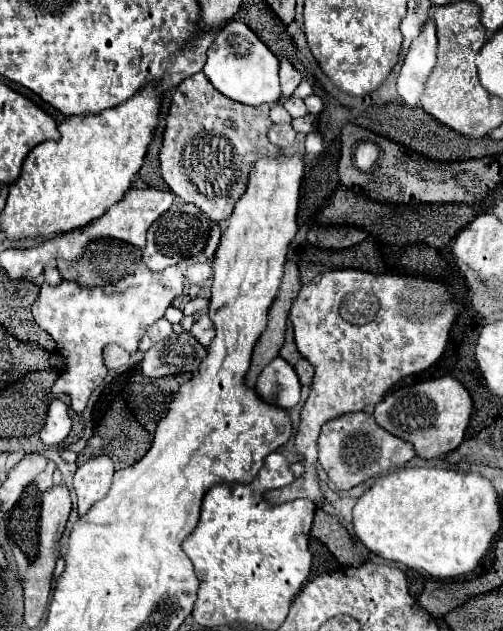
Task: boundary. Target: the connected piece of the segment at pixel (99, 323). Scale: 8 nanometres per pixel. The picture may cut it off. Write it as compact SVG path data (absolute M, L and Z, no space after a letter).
M139 267L133 275L103 287L83 287L75 281L61 281L57 287L49 287L47 283L41 285L41 293L33 303L33 317L55 339L57 353L65 359L65 369L59 373L53 393L67 393L71 397L71 409L81 413L91 391L107 375L101 357L103 347L115 343L125 351L135 353L145 329L165 315L167 307L181 295L181 291L183 275L177 267L157 273Z

